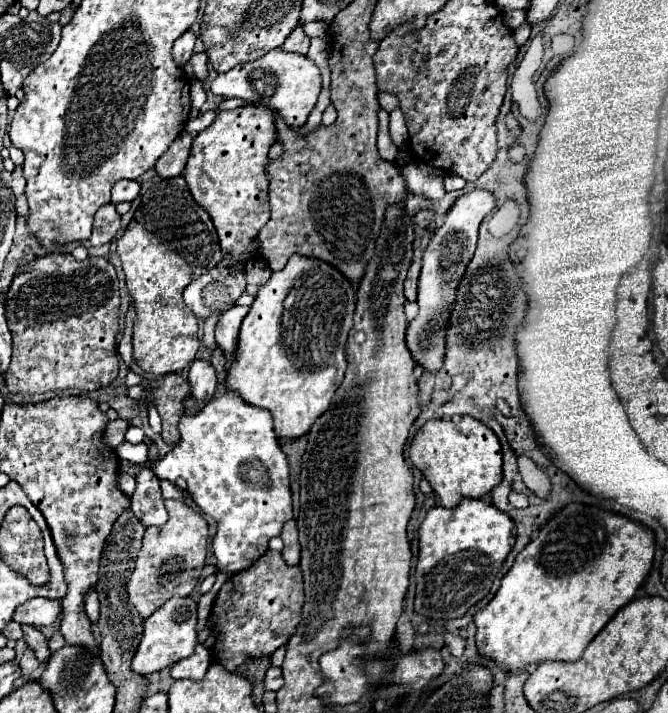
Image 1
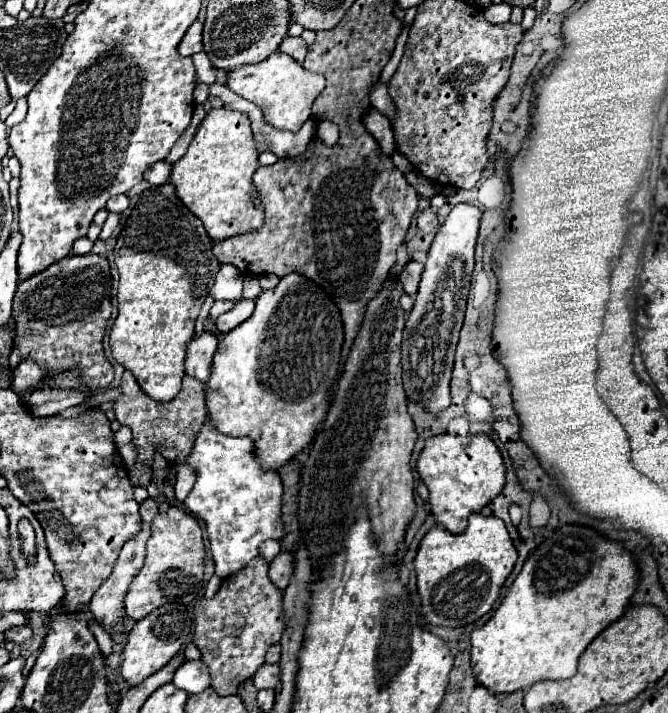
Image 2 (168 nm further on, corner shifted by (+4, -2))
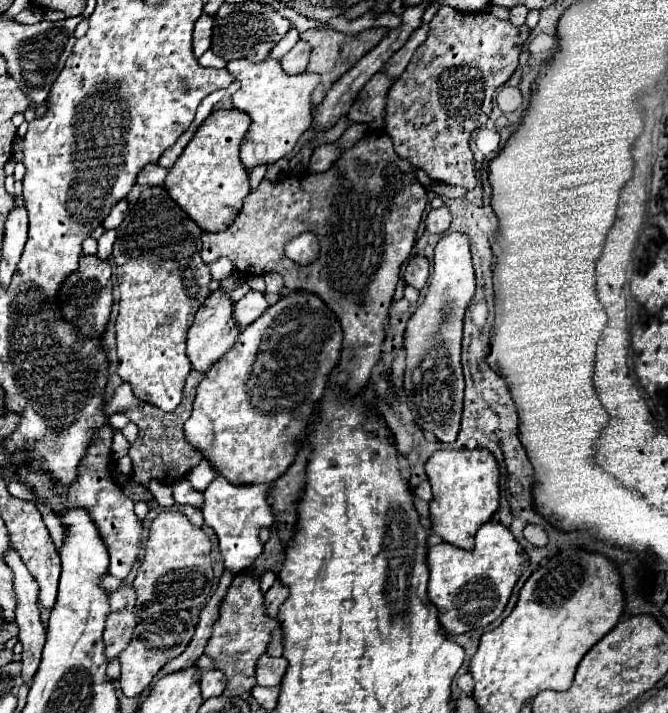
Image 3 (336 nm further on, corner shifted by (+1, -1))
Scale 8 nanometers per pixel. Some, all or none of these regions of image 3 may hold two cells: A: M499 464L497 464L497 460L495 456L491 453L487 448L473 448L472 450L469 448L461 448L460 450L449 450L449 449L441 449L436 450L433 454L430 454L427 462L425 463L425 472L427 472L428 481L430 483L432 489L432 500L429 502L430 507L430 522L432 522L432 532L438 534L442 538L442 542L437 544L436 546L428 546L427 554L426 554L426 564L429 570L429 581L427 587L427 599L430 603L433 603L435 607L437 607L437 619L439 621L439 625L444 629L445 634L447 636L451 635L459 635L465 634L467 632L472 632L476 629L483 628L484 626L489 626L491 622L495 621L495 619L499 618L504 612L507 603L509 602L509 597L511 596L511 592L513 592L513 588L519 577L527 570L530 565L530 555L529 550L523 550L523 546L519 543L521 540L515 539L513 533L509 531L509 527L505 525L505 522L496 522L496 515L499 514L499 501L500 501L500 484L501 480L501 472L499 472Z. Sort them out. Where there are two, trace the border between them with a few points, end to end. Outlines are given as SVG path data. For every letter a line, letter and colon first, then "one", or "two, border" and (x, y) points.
A: two, border (494, 518), (488, 519), (476, 530), (473, 546), (470, 549), (443, 541)

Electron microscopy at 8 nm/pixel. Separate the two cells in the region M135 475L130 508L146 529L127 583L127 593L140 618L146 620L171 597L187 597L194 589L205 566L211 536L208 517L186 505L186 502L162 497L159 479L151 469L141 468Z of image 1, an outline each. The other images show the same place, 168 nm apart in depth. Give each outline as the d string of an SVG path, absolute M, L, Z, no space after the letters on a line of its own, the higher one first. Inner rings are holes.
M141 468L135 475L135 491L130 497L132 512L146 527L164 525L169 515L158 477L147 468Z
M165 500L168 520L161 526L146 527L140 553L127 583L127 593L133 608L146 620L171 597L187 597L194 589L205 566L211 536L208 517L198 513L186 502Z

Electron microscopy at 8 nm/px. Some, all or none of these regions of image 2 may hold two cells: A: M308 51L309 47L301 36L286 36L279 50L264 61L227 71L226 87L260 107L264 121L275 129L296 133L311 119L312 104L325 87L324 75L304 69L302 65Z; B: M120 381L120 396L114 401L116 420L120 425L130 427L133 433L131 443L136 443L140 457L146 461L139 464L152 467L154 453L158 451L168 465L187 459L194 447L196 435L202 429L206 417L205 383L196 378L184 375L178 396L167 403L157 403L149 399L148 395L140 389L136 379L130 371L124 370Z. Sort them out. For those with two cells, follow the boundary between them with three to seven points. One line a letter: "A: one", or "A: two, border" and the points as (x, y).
A: two, border (278, 50), (289, 54), (301, 64)
B: one

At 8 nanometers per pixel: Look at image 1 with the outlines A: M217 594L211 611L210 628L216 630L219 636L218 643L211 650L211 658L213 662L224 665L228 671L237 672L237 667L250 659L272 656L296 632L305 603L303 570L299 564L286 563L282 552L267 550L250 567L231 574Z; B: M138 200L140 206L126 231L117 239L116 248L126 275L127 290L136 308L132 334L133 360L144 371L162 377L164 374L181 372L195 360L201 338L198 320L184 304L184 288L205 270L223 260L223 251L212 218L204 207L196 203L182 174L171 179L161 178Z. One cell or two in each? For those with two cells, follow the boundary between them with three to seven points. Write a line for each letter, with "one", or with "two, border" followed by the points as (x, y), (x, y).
A: one
B: one

